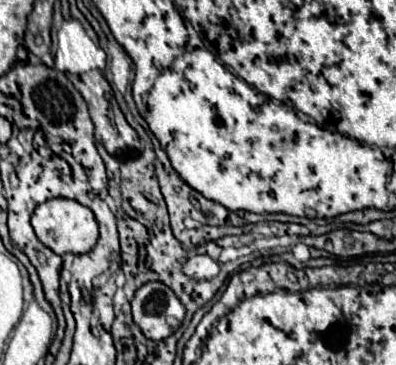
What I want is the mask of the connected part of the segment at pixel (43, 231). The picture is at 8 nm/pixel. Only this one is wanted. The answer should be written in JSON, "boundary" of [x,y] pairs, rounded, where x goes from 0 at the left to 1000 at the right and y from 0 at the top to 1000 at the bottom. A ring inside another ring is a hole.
{"boundary":[[[124,545],[119,556],[104,556],[78,595],[78,616],[98,660],[144,699],[225,693],[250,655],[250,627],[235,578],[179,545]]]}

